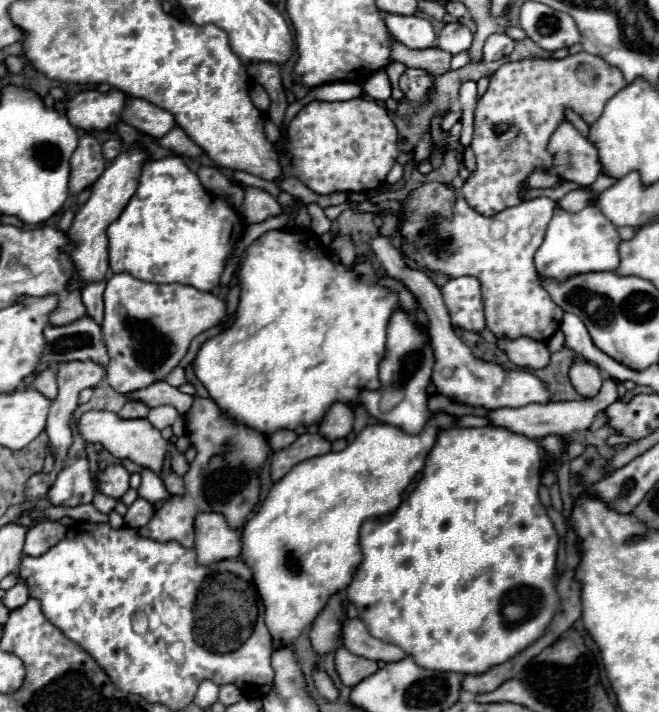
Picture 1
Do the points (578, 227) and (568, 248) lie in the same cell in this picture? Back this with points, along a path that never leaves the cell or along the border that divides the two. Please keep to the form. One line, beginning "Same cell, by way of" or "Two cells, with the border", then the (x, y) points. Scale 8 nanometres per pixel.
Same cell, by way of (566, 238)

